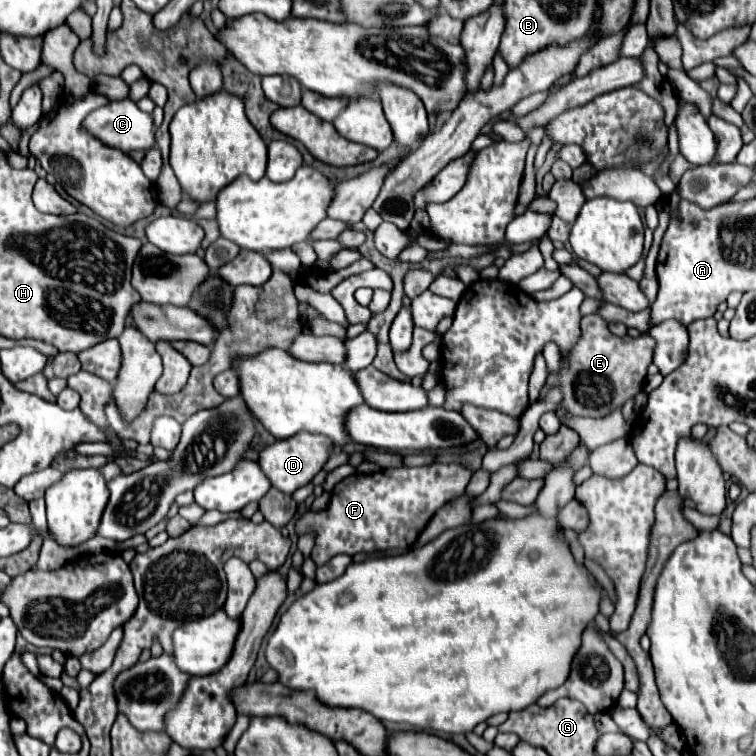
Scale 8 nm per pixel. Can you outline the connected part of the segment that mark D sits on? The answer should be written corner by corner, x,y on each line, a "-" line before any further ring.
296,434
288,440
278,440
272,446
266,446
260,452
258,464
262,472
270,478
272,486
284,494
292,494
298,488
310,484
310,480
322,470
324,462
330,456
332,446
326,446
326,438
318,438
316,434

